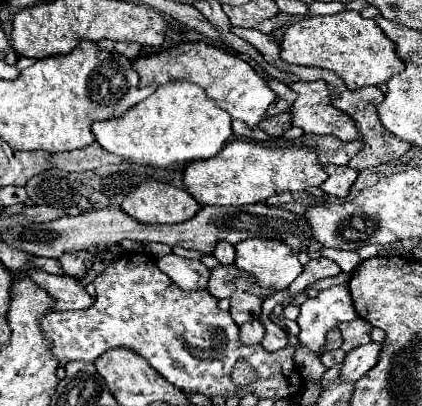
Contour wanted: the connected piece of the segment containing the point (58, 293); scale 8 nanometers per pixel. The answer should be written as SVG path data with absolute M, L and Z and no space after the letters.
M25 269L25 275L49 293L49 297L53 299L53 311L75 311L93 305L89 293L79 285L77 279L69 275L49 275L37 269Z

